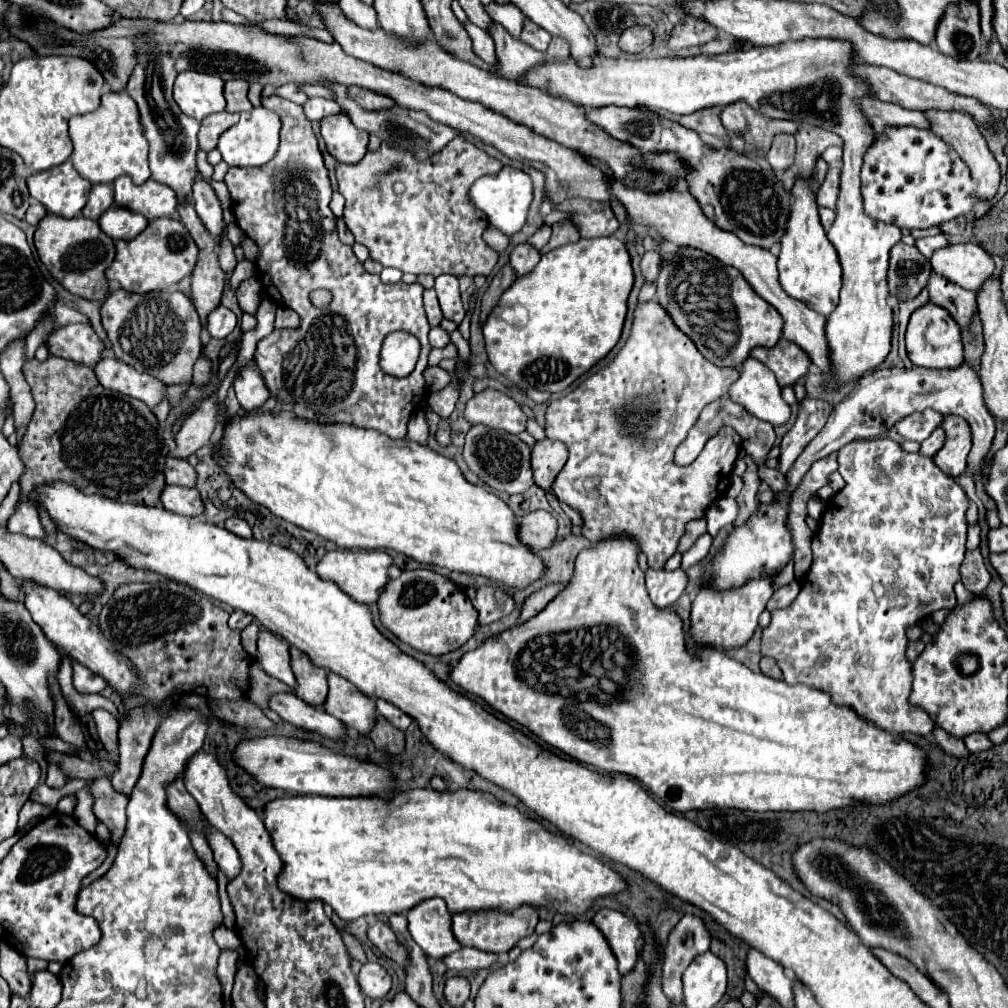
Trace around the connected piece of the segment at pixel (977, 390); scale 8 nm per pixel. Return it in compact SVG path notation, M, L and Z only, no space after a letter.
M966 362L950 370L928 370L928 368L918 368L918 366L914 368L878 368L862 376L862 380L858 380L852 392L834 406L826 426L798 456L798 460L794 462L792 470L786 476L790 478L790 492L796 490L798 482L802 480L802 476L810 470L810 466L816 460L838 452L844 444L852 440L884 436L904 416L910 416L914 412L924 412L926 408L932 408L944 416L958 414L966 418L966 422L972 428L972 436L974 436L974 446L968 454L968 466L972 472L982 474L986 468L986 454L994 438L994 418L984 406L982 384L980 384L980 376L976 374L976 370Z

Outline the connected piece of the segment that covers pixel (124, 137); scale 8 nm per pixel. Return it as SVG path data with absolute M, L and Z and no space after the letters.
M106 92L98 110L70 118L68 132L74 144L70 162L92 184L114 182L122 174L128 174L134 184L144 184L150 178L148 140L140 122L138 104L128 92Z

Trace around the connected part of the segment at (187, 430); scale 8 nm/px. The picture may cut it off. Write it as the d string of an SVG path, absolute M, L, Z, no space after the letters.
M220 388L210 400L204 400L196 414L192 414L176 434L176 448L170 456L188 458L194 450L210 442L210 436L216 428L216 402L224 402L226 390Z

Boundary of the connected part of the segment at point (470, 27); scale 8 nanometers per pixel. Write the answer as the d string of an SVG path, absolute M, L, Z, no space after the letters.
M466 22L466 32L468 36L472 38L472 44L474 44L474 54L480 56L484 62L488 64L494 64L496 62L496 56L494 56L494 42L492 38L488 36L488 32L484 32L482 28L474 26L472 22Z

